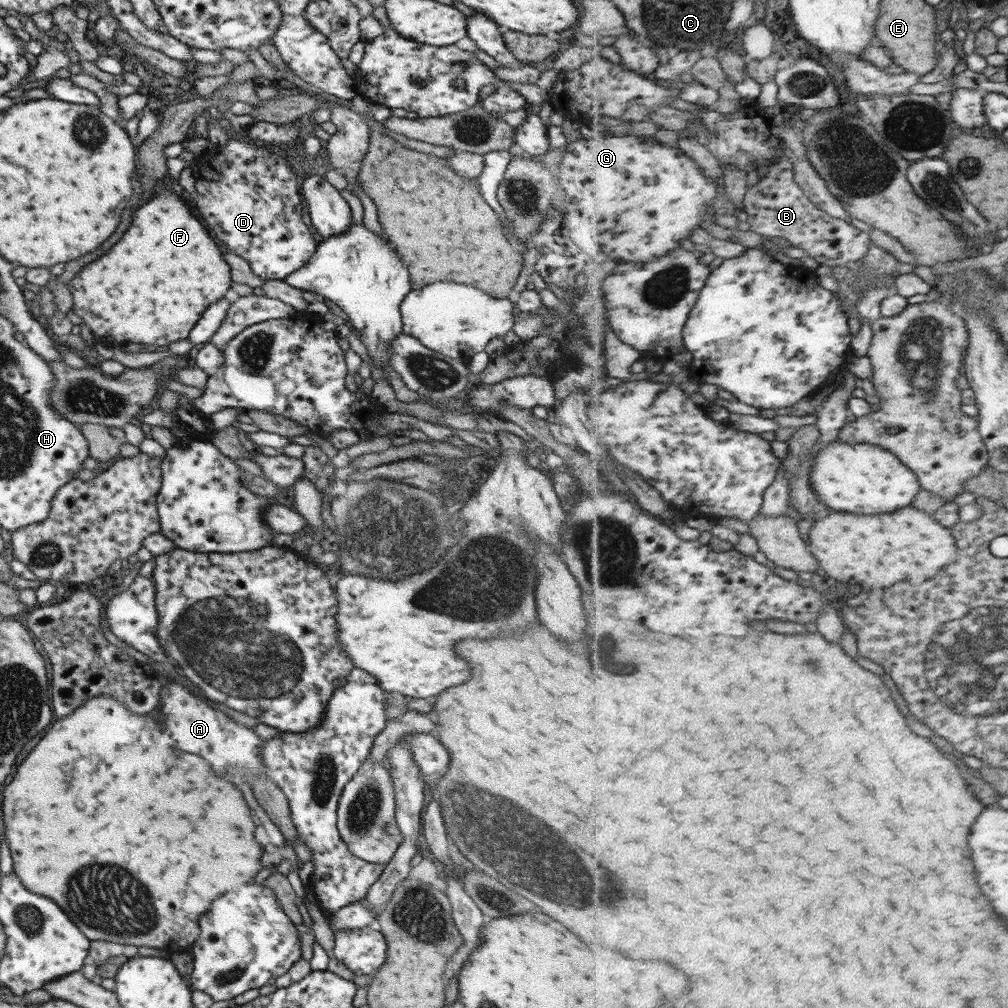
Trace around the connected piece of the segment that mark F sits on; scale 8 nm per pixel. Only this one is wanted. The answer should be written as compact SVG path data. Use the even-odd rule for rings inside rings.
M163 184L160 186L161 190L133 212L131 226L121 240L103 254L105 258L85 264L65 285L72 298L71 311L83 320L98 342L113 345L139 342L157 348L187 339L203 310L223 298L232 283L230 268L221 258L221 250L207 234L205 226L191 214L183 199L174 191L165 189Z

